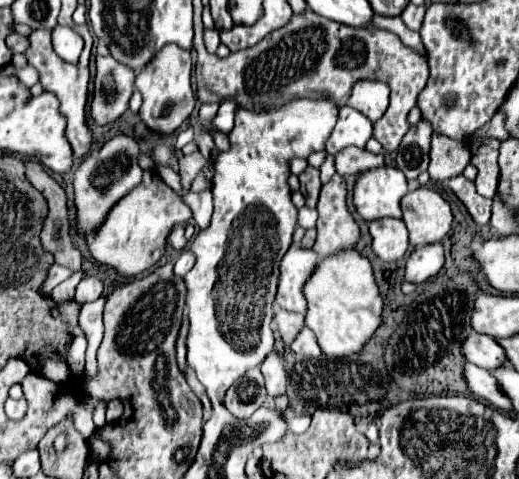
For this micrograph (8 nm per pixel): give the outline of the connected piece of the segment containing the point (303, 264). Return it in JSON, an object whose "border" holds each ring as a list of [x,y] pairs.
{"border":[[[291,246],[281,260],[281,278],[275,302],[289,312],[305,312],[305,298],[301,294],[301,288],[305,280],[311,276],[311,272],[317,266],[317,254],[313,250],[295,248]]]}

